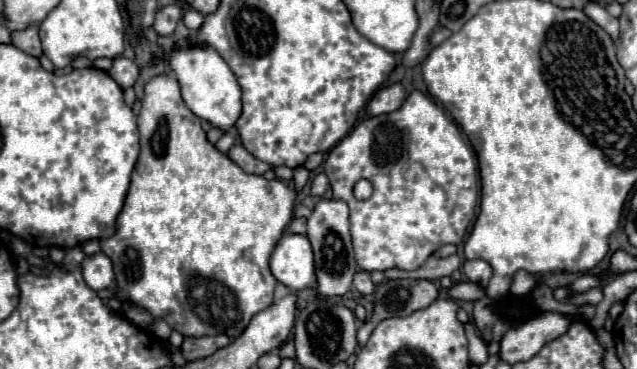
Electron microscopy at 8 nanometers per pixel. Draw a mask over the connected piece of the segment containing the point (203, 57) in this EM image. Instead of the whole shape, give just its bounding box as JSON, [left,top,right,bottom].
[169,46,243,132]

